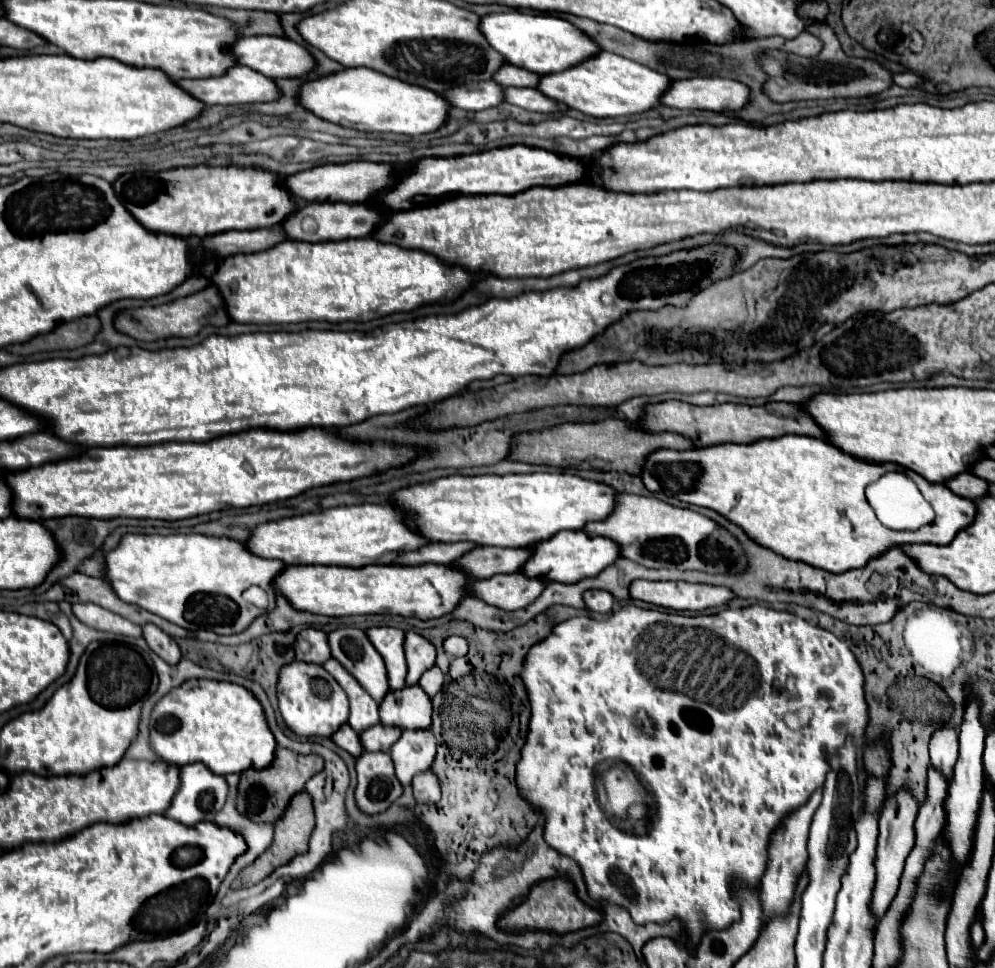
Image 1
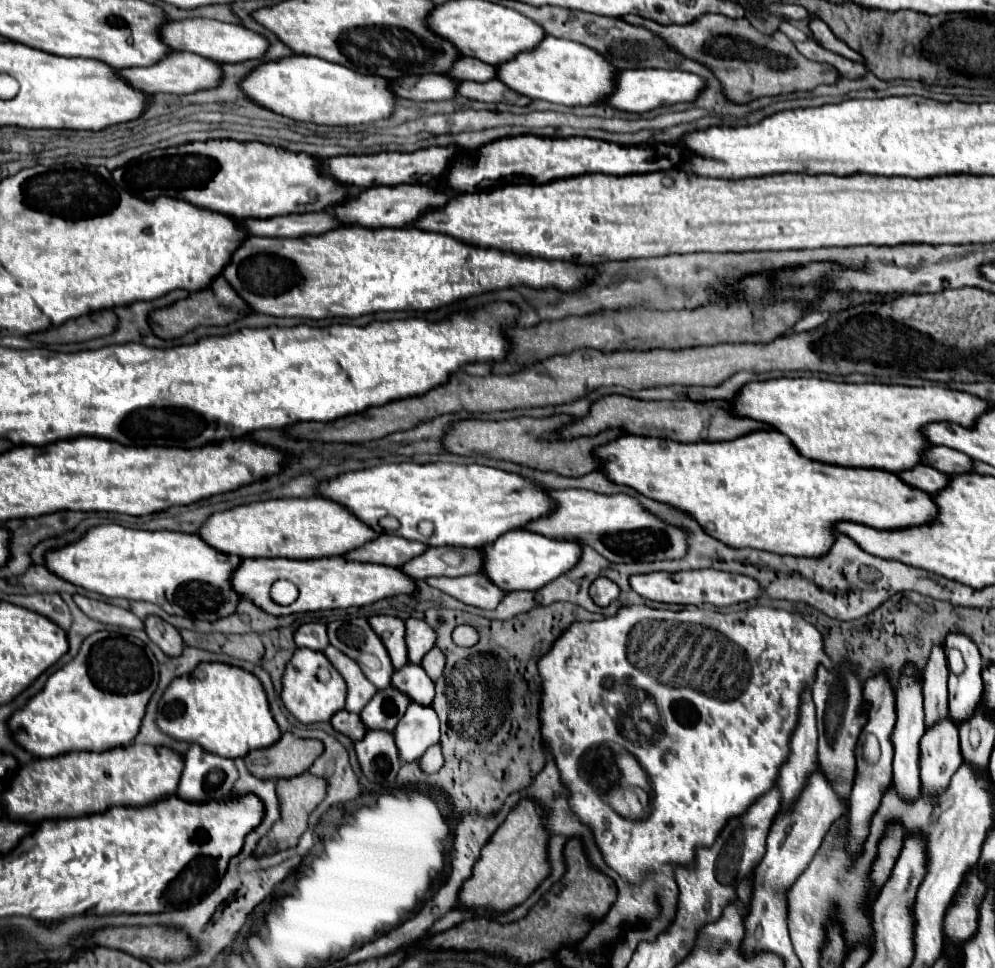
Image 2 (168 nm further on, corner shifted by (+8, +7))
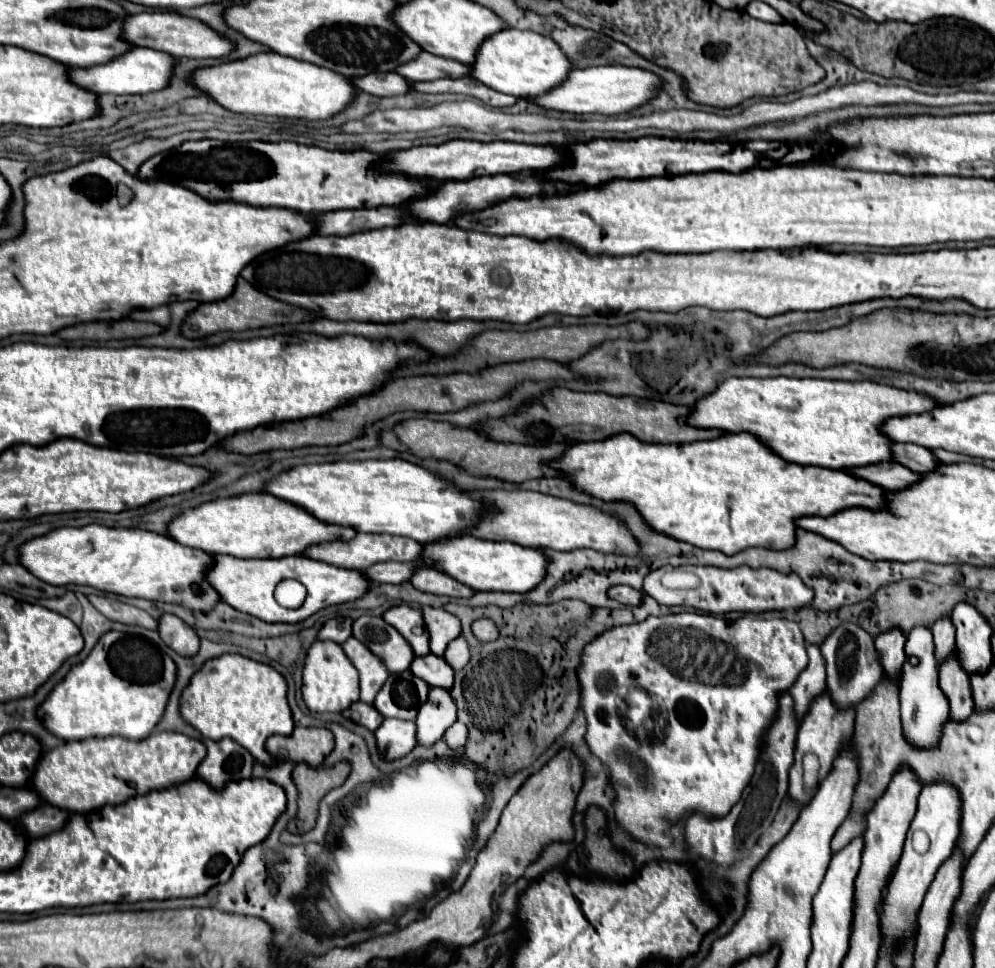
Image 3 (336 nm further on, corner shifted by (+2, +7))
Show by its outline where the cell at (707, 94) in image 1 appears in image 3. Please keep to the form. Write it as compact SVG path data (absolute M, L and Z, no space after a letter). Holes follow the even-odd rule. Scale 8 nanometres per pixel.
M608 65L608 67L592 67L592 69L572 69L558 87L528 99L548 111L620 115L646 103L650 97L656 95L658 87L660 87L660 79L654 73L622 67L622 65Z

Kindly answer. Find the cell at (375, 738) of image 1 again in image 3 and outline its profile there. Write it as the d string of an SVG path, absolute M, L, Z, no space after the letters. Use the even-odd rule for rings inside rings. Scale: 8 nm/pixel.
M406 669L404 673L396 673L386 679L374 705L384 717L414 721L420 705L428 699L428 691L428 683Z

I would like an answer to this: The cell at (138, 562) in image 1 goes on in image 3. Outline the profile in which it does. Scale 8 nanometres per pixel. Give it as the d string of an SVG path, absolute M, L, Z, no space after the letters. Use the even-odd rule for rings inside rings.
M86 525L80 529L60 527L22 543L18 555L22 567L50 585L90 585L124 597L180 603L192 611L204 613L220 601L220 595L204 577L204 567L212 565L212 555L182 547L160 533L104 525Z

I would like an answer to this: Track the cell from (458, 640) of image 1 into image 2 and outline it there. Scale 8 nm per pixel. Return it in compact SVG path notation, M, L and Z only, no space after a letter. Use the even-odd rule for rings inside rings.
M460 625L452 631L452 641L458 645L458 647L470 647L478 641L478 633L470 627L470 625Z

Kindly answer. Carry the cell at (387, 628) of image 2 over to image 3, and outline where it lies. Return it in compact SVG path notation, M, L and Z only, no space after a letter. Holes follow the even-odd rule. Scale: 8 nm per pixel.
M396 605L390 607L382 617L408 639L416 655L426 655L430 651L428 633L420 609L414 609L410 605Z

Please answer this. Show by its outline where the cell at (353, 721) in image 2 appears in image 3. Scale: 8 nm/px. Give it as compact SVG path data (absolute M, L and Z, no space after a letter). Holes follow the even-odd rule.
M362 701L352 703L352 705L344 711L344 717L346 717L346 719L352 719L354 723L364 725L364 727L370 729L370 731L376 731L376 729L380 727L380 723L384 721L384 717L376 711L374 705L362 703Z

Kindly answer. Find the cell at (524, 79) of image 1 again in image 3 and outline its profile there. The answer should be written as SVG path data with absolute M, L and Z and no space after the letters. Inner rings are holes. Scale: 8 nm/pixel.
M420 53L416 59L398 65L394 73L402 75L408 81L432 81L442 77L462 77L468 75L468 69L456 61L448 61L430 53Z

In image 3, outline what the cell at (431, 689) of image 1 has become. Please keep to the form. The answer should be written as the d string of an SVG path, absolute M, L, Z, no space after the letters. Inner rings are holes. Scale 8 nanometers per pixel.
M460 635L460 637L454 639L452 643L448 643L446 653L444 653L444 659L446 659L456 671L460 671L460 669L470 661L470 647L468 647L468 641Z

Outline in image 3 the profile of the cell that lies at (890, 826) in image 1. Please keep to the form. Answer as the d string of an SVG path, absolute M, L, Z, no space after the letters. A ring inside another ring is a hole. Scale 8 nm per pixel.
M916 625L912 633L908 633L906 661L902 665L898 685L904 733L908 733L908 741L912 741L912 745L932 745L932 741L936 741L936 733L940 733L940 725L944 725L944 721L950 717L950 707L948 697L938 685L938 661L934 657L932 631L924 625Z

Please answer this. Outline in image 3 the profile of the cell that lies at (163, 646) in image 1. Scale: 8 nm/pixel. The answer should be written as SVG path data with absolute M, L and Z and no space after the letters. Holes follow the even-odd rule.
M168 613L162 615L158 633L160 633L162 641L170 649L174 649L178 655L192 657L200 649L200 637L196 635L196 629L190 627L188 623L184 623L182 619L178 619L176 615L168 615Z

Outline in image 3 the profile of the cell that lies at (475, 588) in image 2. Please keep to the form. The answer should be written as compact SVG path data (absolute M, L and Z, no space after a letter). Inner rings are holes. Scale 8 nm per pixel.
M420 567L412 573L410 583L418 589L418 591L426 591L426 593L436 593L436 595L450 595L450 597L470 597L474 591L468 589L466 585L460 585L456 581L452 581L452 577L436 571L436 569L428 569L428 567Z

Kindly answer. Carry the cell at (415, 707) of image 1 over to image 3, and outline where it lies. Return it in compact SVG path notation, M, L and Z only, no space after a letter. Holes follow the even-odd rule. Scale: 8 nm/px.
M428 653L424 657L414 657L412 661L412 673L416 677L424 677L428 685L444 685L444 689L452 687L454 681L454 669L446 663L444 657L436 657L434 653Z

